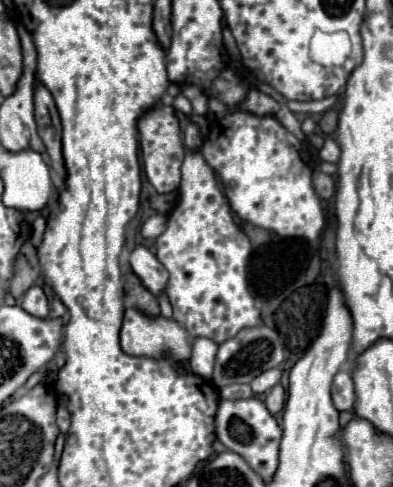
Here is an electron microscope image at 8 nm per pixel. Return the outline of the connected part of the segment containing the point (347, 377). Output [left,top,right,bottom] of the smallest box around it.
[331,370,355,412]

